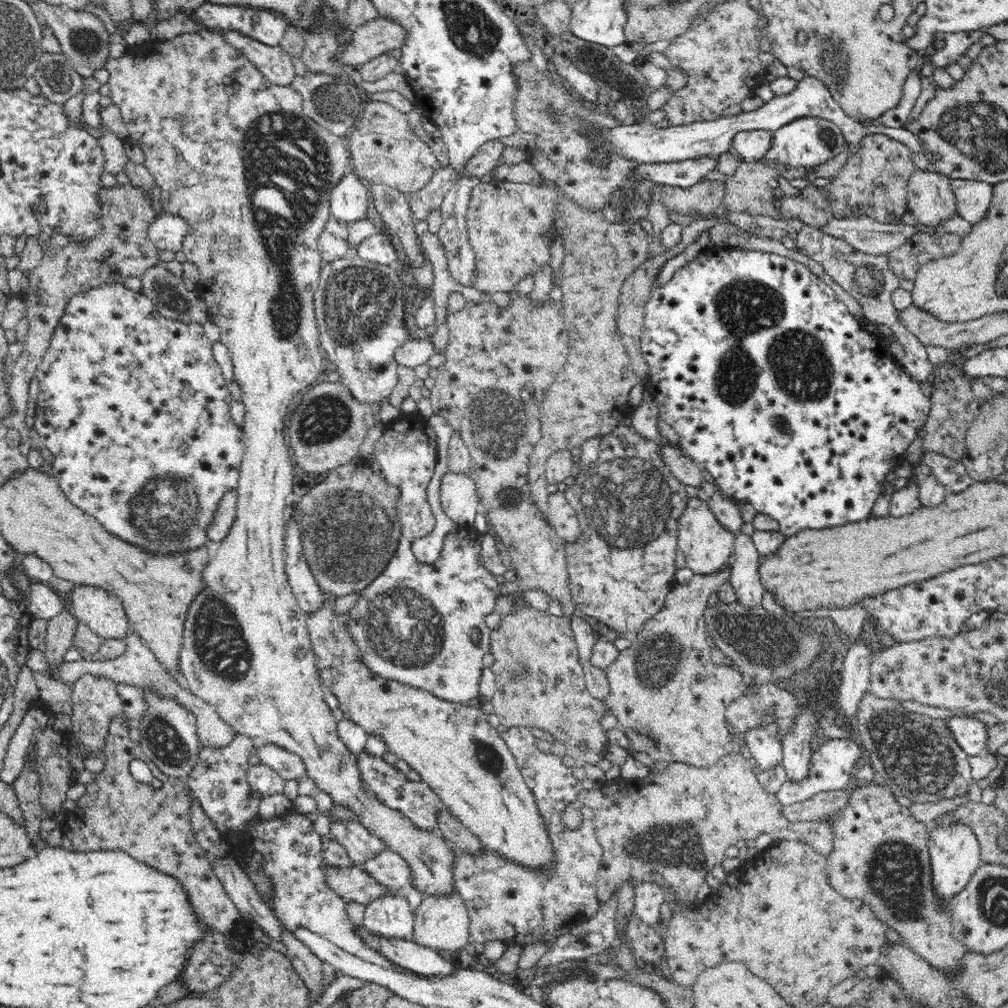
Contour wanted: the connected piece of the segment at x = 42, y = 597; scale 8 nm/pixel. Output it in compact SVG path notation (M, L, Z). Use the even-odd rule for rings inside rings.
M32 582L29 590L29 612L33 618L48 619L62 610L63 595L48 584Z

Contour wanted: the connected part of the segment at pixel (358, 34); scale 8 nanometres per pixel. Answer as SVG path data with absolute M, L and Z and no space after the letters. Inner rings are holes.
M378 15L366 24L351 29L346 48L337 56L337 61L350 66L365 65L366 62L401 49L407 39L407 28L393 18Z

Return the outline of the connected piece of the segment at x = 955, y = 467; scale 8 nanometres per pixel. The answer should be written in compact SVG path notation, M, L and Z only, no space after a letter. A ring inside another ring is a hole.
M925 451L921 456L921 462L930 466L932 474L944 486L947 493L960 492L975 482L962 462L942 454Z

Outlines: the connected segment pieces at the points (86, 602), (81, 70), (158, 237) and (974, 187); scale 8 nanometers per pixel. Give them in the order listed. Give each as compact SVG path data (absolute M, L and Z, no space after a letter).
M75 585L66 596L71 605L71 612L80 622L86 623L92 632L103 639L125 639L130 630L131 622L125 613L122 601L112 593L100 587Z
M38 1L31 6L34 12L40 12L52 29L60 43L61 53L68 58L74 70L84 78L93 76L96 70L105 68L110 60L110 34L102 20L93 13L84 10L77 11L68 8L54 7L44 1Z
M164 212L148 227L147 238L157 250L176 253L182 249L188 232L190 232L189 226L184 219Z
M952 179L952 191L956 195L957 216L973 225L982 222L988 216L994 186L981 181Z

